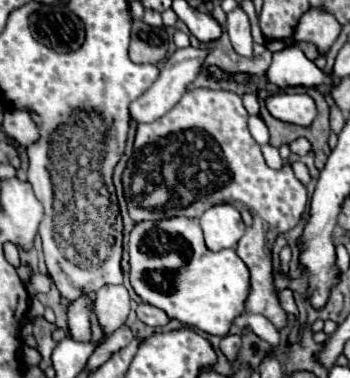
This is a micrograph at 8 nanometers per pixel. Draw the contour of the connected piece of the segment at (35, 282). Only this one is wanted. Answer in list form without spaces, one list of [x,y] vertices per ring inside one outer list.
[[[30,271],[30,281],[26,281],[26,287],[28,287],[30,297],[32,297],[32,299],[36,299],[36,295],[38,295],[38,293],[48,291],[48,277],[46,277],[46,275],[40,275],[40,273]]]

